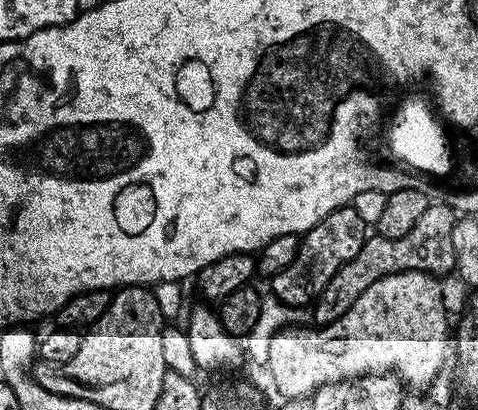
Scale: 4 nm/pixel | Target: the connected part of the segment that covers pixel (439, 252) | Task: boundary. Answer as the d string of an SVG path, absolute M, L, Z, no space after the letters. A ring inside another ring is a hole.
M433 201L429 204L426 213L418 219L418 224L414 224L414 228L410 228L410 232L406 236L365 237L362 248L358 248L358 256L354 256L354 260L342 264L338 268L338 272L334 272L330 284L326 284L320 297L315 299L315 321L320 324L338 321L356 302L356 298L362 296L362 292L366 292L366 288L370 288L370 284L391 274L405 274L411 270L421 270L424 274L433 276L451 275L456 268L451 233L454 232L458 214L451 206L443 201L440 202Z

